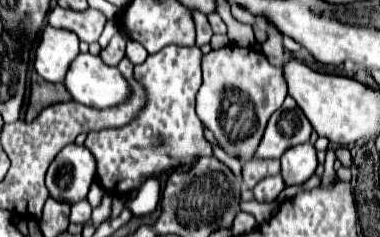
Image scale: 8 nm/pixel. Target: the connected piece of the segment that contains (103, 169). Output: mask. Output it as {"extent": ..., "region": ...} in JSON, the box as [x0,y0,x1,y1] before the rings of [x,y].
{"extent":[84,45,212,197],"region":[[[168,45],[134,67],[134,79],[146,89],[142,113],[122,127],[92,131],[84,141],[84,147],[96,159],[96,173],[106,191],[124,197],[132,189],[138,189],[150,175],[162,175],[196,157],[212,155],[210,143],[204,139],[202,121],[194,111],[194,97],[202,83],[200,63],[202,51],[198,47]]]}

